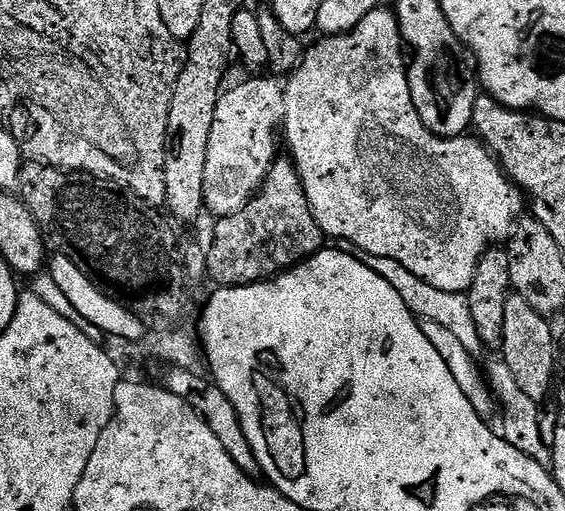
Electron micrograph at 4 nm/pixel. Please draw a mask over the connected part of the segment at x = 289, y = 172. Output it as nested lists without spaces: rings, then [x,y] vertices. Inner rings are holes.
[[[274,159],[273,165],[266,172],[265,179],[262,180],[257,191],[245,201],[241,208],[216,221],[217,225],[209,236],[209,245],[204,245],[203,251],[208,279],[218,280],[216,282],[218,285],[255,284],[266,278],[272,278],[300,264],[314,252],[321,251],[323,233],[321,227],[315,222],[297,168],[292,159],[281,159]]]

